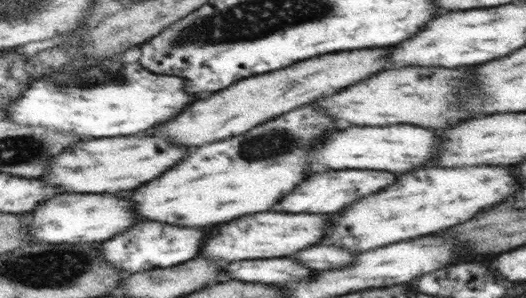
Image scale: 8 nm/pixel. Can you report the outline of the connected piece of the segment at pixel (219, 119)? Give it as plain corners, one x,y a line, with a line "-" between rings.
371,48
371,50
351,50
351,52
321,55
307,62
299,62
297,66
281,69
279,72
235,82
235,86
219,90
219,94
195,100
195,104
187,108
179,118
173,118
173,122
155,126
155,134
161,132
163,138
185,146
203,146
209,142
219,142
231,136
245,134
253,126
259,126
271,118
281,116
305,104
309,105
319,96
335,94
347,86
353,86
369,78
371,74
385,70
383,66
387,64
385,62
387,52
389,52
387,48

